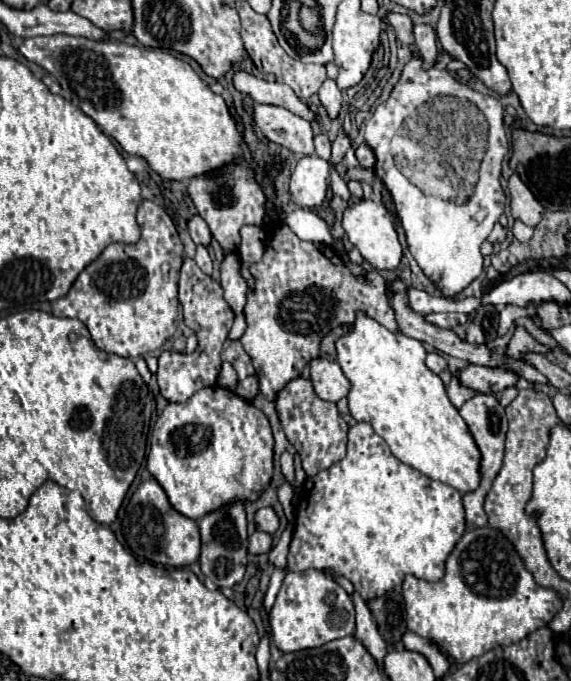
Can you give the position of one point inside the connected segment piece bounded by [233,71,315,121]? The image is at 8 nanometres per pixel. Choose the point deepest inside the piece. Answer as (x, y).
(261, 91)

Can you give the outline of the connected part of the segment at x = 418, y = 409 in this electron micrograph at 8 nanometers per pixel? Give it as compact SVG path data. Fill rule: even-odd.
M357 311L353 327L349 329L349 333L345 333L343 337L335 341L335 349L337 349L337 363L343 375L351 381L347 405L355 421L371 423L375 433L387 441L391 453L399 461L415 467L427 477L447 483L461 493L475 491L479 487L479 479L481 479L479 477L479 461L481 461L479 449L465 421L461 419L459 411L451 405L443 381L439 379L439 375L427 369L425 365L427 351L421 341L411 339L403 333L391 333L389 329L379 325L375 319L367 317L363 311Z

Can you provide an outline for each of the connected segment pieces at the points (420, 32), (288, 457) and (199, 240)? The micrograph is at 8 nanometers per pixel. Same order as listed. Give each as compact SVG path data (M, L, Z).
M420 24L414 28L415 44L422 55L423 69L430 69L435 63L437 56L437 37L428 24Z
M283 451L281 453L281 471L285 475L285 479L289 483L293 483L293 477L295 477L295 471L293 471L293 455L289 451Z
M195 215L195 217L189 221L189 233L191 233L191 239L193 239L195 245L205 245L205 247L209 247L209 243L211 243L211 233L209 233L207 223L205 223L199 215Z

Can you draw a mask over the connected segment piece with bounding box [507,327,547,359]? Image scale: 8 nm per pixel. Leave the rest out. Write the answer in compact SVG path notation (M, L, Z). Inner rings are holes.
M517 327L509 347L507 347L507 355L513 359L523 359L525 351L535 351L535 353L545 353L547 347L539 345L523 327Z

